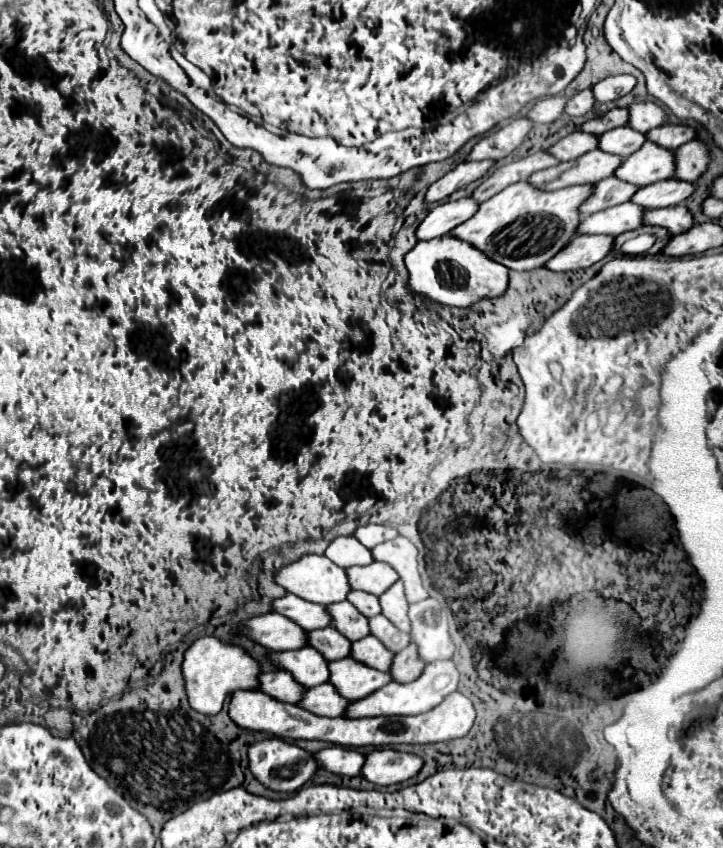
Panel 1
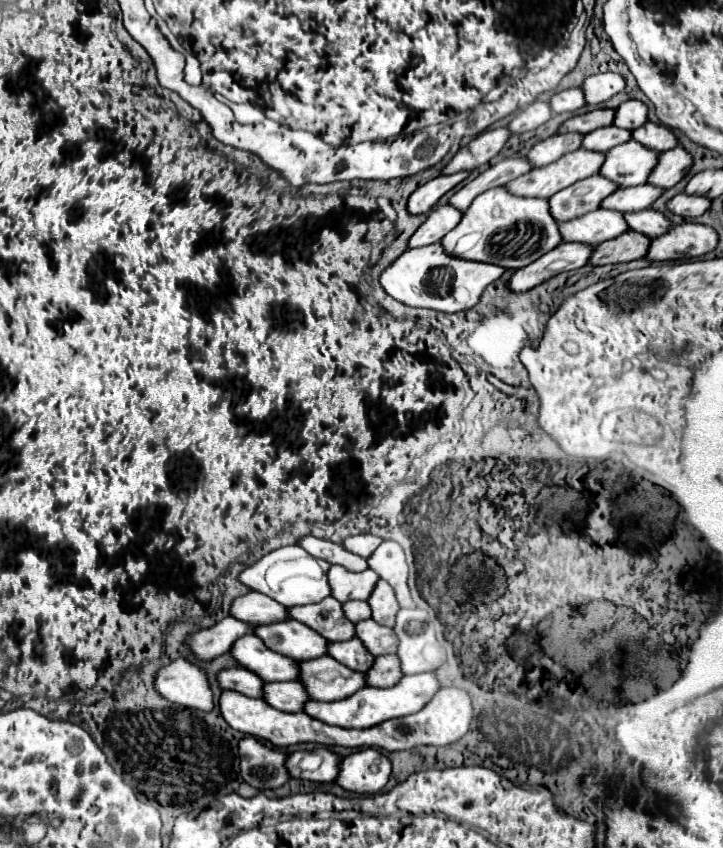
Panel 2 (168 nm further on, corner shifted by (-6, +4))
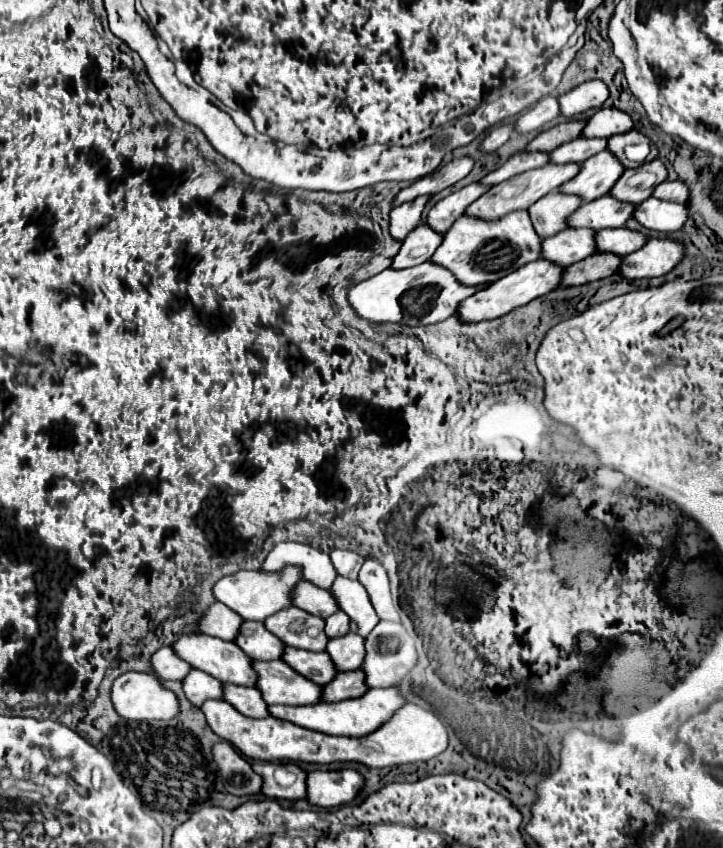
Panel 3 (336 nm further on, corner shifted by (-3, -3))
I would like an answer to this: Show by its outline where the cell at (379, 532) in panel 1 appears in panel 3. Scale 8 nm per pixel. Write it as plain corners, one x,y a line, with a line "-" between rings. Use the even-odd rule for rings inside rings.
335,549
331,551
331,563
337,569
339,575
349,577
349,579
357,579
357,573
363,565
365,557
357,555
355,551
347,551
347,549

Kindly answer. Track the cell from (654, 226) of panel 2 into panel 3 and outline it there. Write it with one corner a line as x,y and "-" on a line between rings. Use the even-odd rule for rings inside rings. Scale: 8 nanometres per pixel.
625,227
601,229
595,233
595,251
597,253
613,253
613,255
623,257
627,253
641,249
645,245
645,241
647,241
645,235
625,229

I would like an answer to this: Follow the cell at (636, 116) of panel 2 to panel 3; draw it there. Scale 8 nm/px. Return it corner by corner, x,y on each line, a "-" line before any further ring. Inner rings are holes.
603,107
587,119
587,127
583,127
583,137
611,137
617,133
627,133
631,129
633,121
627,113

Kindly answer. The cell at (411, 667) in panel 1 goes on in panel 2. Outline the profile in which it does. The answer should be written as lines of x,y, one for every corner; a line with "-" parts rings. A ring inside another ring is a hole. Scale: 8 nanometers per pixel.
396,654
378,656
374,666
366,672
366,680
370,686
378,688
388,688
398,684
398,680
402,680
402,668
398,664
398,656

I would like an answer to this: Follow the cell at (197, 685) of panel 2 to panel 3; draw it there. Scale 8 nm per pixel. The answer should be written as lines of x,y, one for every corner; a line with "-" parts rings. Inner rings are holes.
123,673
113,681
111,703
127,721
171,719
179,713
177,697
147,673

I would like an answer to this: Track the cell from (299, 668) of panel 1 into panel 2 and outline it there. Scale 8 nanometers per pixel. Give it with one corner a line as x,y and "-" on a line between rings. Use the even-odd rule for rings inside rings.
244,636
234,642
230,654
236,658
240,666
262,676
264,682
280,682
280,680
298,680
298,662
282,656
280,652
270,652
258,636

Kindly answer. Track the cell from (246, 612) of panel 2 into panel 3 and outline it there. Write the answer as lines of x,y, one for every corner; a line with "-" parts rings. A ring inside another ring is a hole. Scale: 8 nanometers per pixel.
213,603
197,619
197,629
203,635
233,641
239,635
241,623
243,623
243,619
239,615
235,615
235,611
231,611
223,603

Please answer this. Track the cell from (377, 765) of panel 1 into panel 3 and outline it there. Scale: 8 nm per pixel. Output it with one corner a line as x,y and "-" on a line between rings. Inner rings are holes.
353,769
311,771
307,775
307,801
315,807
341,807
355,799
363,787
363,777

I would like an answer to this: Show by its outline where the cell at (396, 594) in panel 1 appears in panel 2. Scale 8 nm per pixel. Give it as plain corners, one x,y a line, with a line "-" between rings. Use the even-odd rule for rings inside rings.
380,580
372,592
372,596
368,598
370,606
372,606
372,618
380,624
386,626
394,626
396,614
400,610
400,604
394,596
394,588
390,588
390,584
386,584
386,580

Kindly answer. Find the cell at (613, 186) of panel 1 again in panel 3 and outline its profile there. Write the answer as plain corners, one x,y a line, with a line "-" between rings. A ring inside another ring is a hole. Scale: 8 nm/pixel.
557,191
547,193
543,199
535,201
529,207
531,223
535,227
535,233
541,235
541,239
547,239
551,235
557,235
567,225
567,217
583,203
583,199
575,195
561,195

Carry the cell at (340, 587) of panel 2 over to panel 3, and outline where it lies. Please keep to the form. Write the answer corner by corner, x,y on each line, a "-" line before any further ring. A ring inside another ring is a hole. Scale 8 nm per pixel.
307,581
299,583
299,587
295,587
295,595
291,599
291,605
299,607
311,615
319,615
323,619
327,619
329,615
339,611
333,595
327,589
319,589

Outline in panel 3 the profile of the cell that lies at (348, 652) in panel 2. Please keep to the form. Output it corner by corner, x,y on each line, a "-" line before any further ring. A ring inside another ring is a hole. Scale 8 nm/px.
285,647
281,661
287,663
289,667
295,667
295,671
299,671
299,675
303,675
319,685
329,683
337,673
327,653
313,653
313,651
303,651
303,649
295,649
295,647

